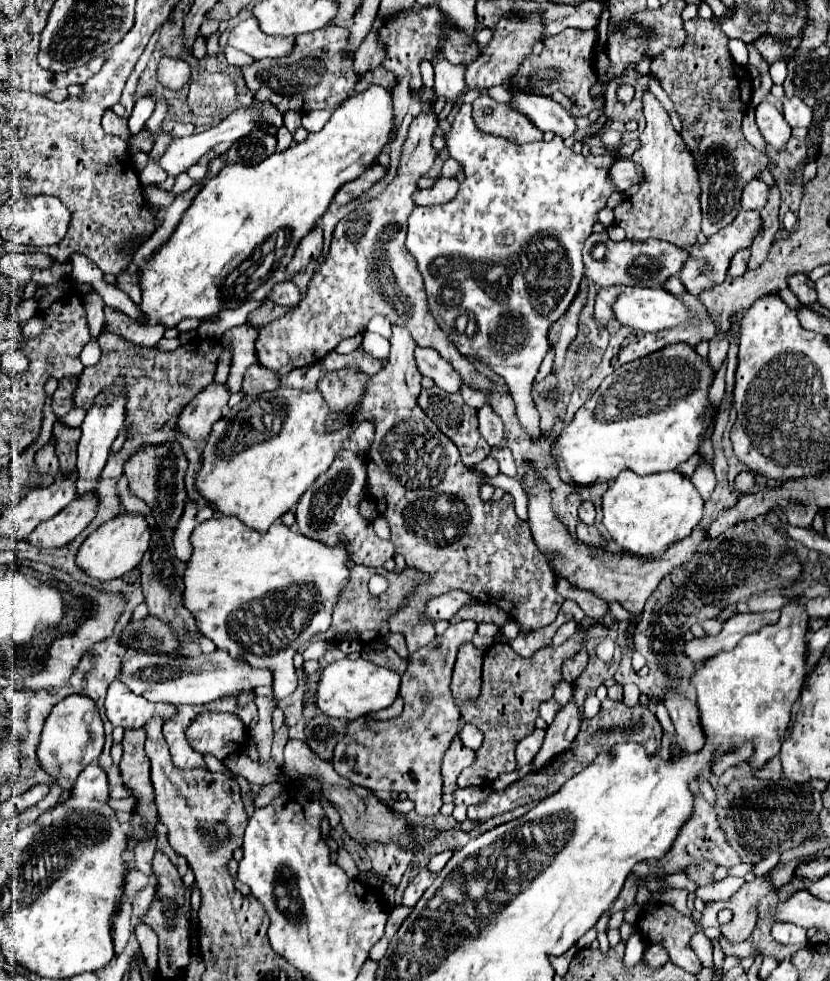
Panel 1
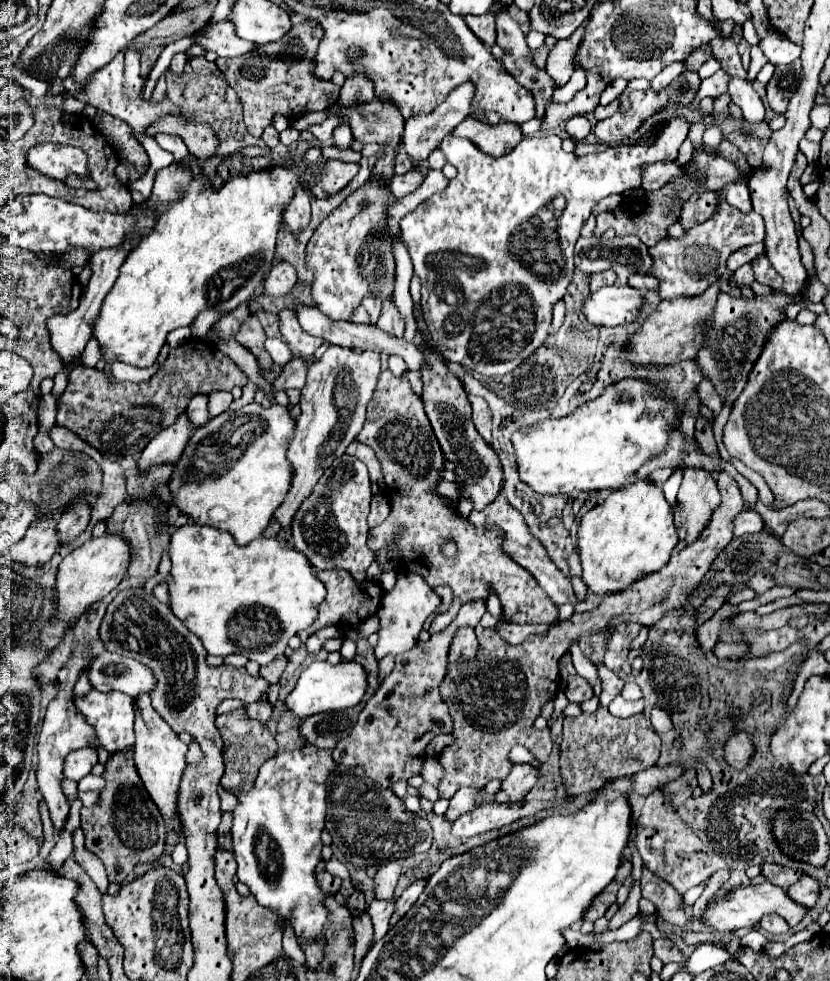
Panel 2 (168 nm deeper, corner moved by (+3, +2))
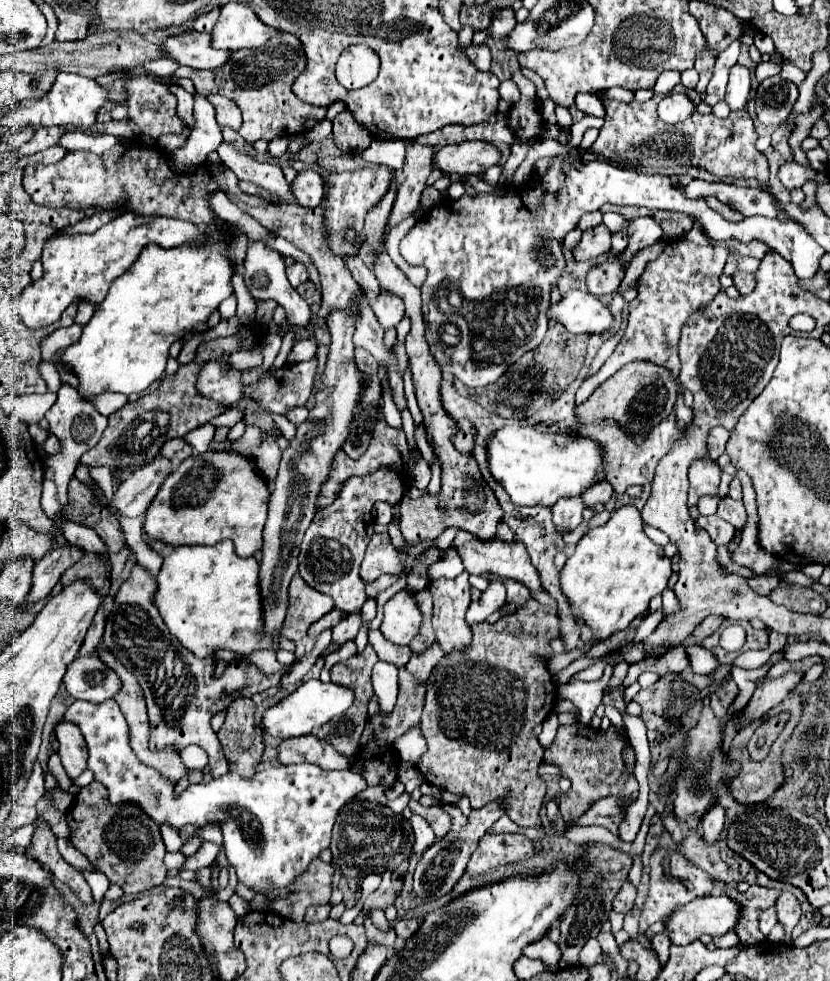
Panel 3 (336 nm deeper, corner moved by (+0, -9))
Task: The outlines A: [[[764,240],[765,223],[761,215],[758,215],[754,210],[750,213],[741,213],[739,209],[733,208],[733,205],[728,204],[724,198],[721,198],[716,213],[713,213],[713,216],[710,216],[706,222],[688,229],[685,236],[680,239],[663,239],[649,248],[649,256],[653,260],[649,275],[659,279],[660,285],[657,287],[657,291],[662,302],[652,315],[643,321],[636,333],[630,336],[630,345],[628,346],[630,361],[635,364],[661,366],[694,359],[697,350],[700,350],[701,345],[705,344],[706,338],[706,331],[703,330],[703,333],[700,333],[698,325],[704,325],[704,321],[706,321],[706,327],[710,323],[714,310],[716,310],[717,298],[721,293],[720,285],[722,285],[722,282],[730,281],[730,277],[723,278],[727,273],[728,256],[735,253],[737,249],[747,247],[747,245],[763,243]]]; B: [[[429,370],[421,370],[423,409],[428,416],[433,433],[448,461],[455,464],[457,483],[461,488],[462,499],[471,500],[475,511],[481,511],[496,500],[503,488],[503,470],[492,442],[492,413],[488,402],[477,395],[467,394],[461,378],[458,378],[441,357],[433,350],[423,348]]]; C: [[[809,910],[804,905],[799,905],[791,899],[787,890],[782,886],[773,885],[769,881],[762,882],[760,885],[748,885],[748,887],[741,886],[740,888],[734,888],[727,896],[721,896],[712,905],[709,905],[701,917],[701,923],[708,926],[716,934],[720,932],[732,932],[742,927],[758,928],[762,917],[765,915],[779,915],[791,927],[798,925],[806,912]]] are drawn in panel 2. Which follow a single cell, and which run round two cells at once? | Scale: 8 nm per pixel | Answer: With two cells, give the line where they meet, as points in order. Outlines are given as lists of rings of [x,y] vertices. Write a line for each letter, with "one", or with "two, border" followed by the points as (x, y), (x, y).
A: two, border (722, 278), (714, 280), (699, 294), (681, 295), (662, 300)
B: two, border (468, 394), (467, 399), (472, 409), (471, 420), (477, 432), (490, 444)
C: one

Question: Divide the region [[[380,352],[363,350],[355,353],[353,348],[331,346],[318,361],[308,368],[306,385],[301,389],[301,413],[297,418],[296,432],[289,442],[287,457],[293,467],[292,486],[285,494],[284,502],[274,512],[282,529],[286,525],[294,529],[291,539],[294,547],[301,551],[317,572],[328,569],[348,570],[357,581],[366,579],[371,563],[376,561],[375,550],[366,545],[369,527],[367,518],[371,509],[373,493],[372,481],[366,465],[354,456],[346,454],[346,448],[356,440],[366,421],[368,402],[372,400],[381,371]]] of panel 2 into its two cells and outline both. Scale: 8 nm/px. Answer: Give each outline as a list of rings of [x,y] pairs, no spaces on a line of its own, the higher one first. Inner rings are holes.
[[[331,346],[318,361],[308,368],[306,385],[301,389],[301,413],[297,418],[296,432],[289,442],[287,457],[293,467],[292,486],[285,494],[284,502],[274,512],[282,529],[292,527],[293,518],[300,504],[311,496],[324,470],[336,457],[346,453],[346,448],[356,440],[366,421],[368,402],[372,400],[381,371],[380,352],[363,350],[355,353],[353,348]]]
[[[346,453],[336,457],[332,465],[312,488],[311,496],[300,504],[293,518],[291,539],[317,572],[328,569],[348,570],[357,581],[366,579],[371,563],[376,561],[375,550],[366,545],[369,527],[367,518],[374,497],[372,481],[366,465]]]

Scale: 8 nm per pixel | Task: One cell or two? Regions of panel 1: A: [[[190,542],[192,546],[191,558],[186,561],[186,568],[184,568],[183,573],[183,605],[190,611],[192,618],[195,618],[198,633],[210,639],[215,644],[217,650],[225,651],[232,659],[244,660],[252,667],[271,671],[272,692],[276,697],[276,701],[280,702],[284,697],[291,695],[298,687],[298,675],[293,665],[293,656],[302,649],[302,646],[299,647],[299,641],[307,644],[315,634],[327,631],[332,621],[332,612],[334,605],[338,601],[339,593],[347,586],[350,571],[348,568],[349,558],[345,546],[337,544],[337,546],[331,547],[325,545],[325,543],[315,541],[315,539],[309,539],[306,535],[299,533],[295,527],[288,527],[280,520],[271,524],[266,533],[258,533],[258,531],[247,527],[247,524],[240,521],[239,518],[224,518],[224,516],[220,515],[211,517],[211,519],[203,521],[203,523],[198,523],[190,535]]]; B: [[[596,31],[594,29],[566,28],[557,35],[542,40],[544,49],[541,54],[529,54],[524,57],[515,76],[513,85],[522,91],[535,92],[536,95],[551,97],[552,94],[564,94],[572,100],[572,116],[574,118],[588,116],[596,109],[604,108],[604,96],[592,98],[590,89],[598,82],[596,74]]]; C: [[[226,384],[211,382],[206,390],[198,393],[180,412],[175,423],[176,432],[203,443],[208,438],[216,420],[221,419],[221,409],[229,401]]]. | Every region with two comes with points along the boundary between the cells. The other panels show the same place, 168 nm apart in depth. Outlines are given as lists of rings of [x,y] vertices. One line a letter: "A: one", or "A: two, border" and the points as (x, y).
A: one
B: one
C: one

